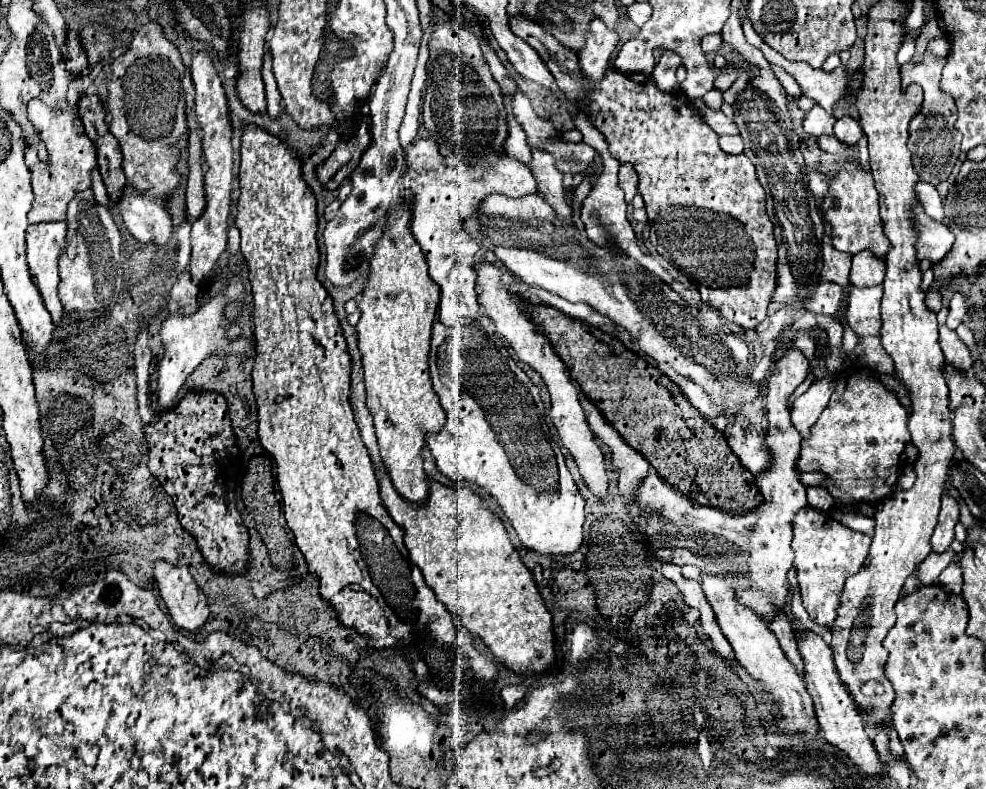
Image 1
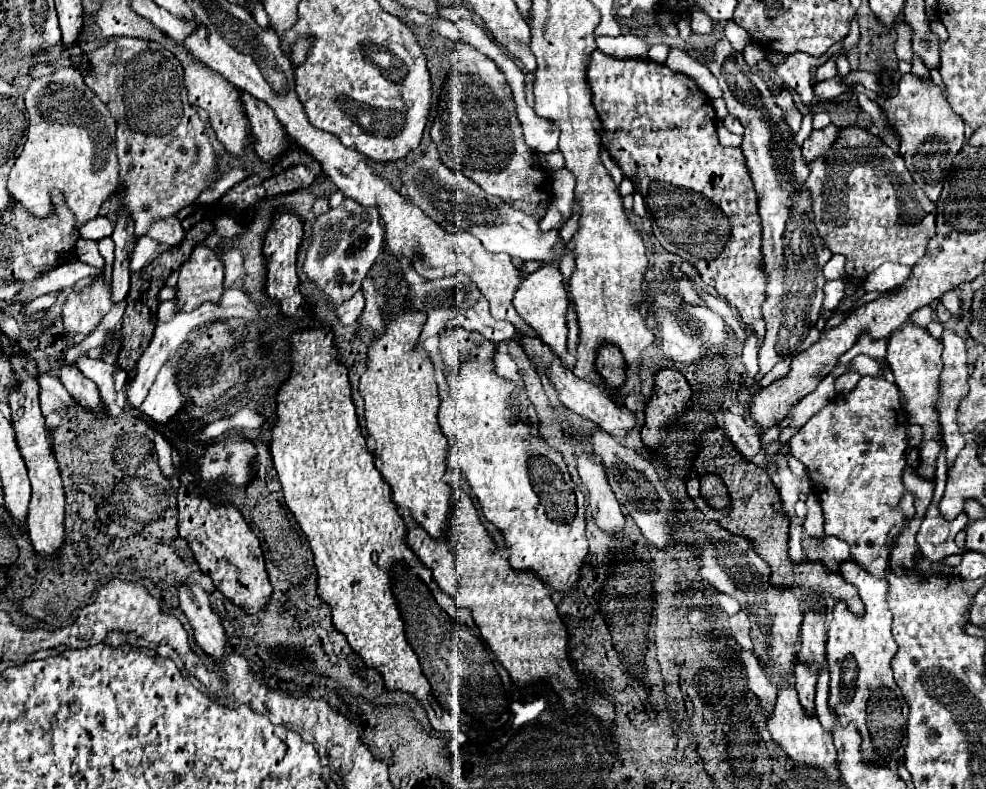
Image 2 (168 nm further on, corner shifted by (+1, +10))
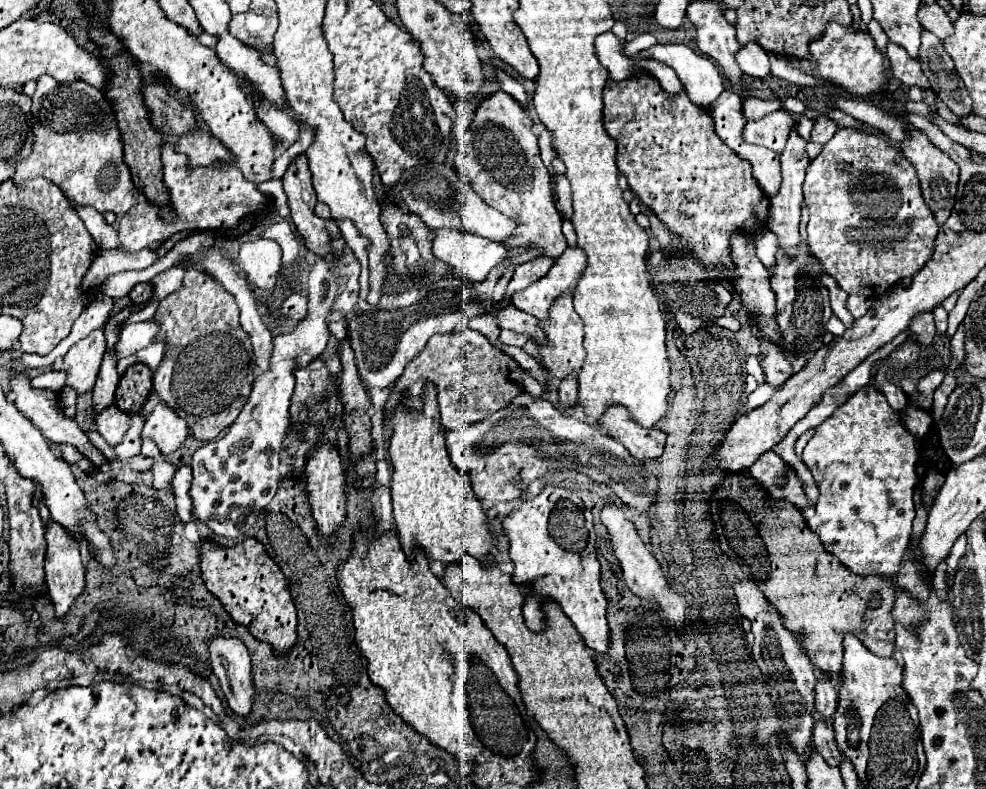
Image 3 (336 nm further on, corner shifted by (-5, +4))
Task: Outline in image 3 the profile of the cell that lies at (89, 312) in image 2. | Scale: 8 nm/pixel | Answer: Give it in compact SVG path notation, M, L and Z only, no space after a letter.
M94 329L88 337L72 345L60 365L60 369L68 371L66 385L74 387L78 393L90 391L94 387L104 351L106 351L104 329Z

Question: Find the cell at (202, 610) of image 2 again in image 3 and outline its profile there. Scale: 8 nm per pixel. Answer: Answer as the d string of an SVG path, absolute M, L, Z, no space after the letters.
M212 637L208 643L210 665L220 681L228 707L238 715L248 715L252 709L254 685L250 679L250 655L240 639Z

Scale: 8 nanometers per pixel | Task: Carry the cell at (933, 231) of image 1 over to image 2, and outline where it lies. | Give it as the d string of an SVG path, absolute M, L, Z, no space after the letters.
M856 125L844 127L838 131L832 147L824 155L816 157L808 167L810 175L806 177L804 185L812 197L812 211L818 235L824 247L846 257L846 275L852 283L862 285L864 279L886 261L912 267L922 257L922 253L926 251L926 241L934 235L936 229L936 205L914 183L910 171L904 165L904 159L894 149L884 145L880 137Z

